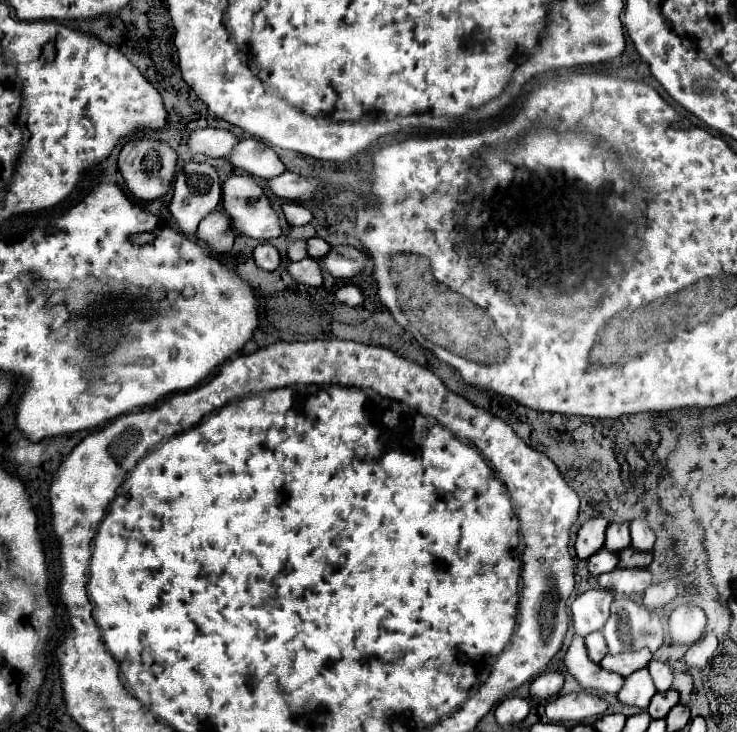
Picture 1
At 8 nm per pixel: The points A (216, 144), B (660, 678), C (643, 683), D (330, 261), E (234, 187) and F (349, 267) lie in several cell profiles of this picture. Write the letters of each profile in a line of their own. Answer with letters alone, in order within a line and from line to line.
A
B
C
D F
E

